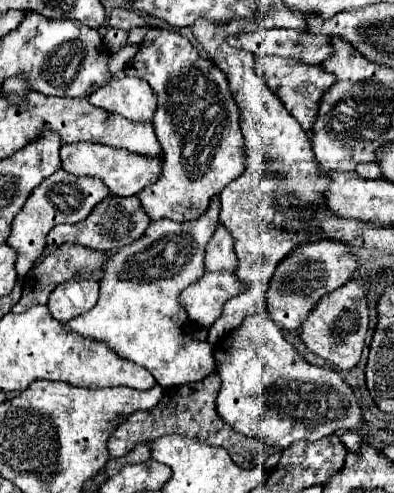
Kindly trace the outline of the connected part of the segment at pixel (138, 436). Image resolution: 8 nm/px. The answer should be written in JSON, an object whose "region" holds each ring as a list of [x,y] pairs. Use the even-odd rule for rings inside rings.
{"region":[[[214,372],[210,376],[206,376],[202,382],[194,382],[188,388],[166,388],[164,396],[160,400],[160,404],[156,404],[150,410],[138,410],[134,412],[124,424],[120,424],[114,434],[108,440],[108,452],[110,458],[118,458],[118,456],[126,456],[136,444],[146,442],[152,444],[162,436],[168,434],[182,434],[186,438],[198,440],[198,442],[206,442],[212,446],[222,446],[230,458],[240,466],[240,468],[256,468],[256,466],[264,466],[266,458],[276,450],[266,446],[264,442],[256,440],[256,438],[248,438],[238,434],[236,430],[232,430],[226,422],[222,422],[222,418],[216,412],[214,406],[214,398],[218,396],[220,390],[220,376]]]}

